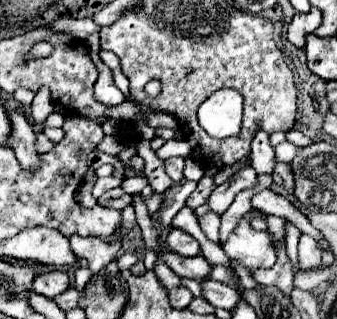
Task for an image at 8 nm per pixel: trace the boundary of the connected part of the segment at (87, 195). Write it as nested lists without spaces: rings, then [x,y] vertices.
[[[95,178],[91,180],[91,182],[83,182],[76,192],[76,201],[78,204],[86,208],[92,208],[97,204],[97,200],[93,198],[91,194],[91,188],[93,188],[93,184],[95,184]]]

